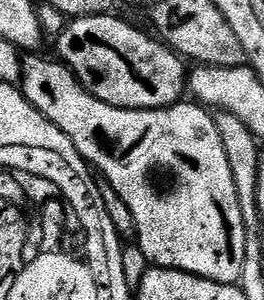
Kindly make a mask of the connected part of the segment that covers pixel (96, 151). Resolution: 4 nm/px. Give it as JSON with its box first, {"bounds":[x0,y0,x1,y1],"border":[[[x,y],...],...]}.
{"bounds":[19,53,247,284],"border":[[[29,53],[21,60],[21,82],[19,84],[21,94],[39,113],[43,113],[43,117],[47,117],[47,121],[56,125],[73,142],[75,149],[85,158],[85,162],[89,164],[90,168],[96,169],[98,172],[101,170],[100,174],[111,185],[111,189],[115,189],[115,193],[119,193],[119,197],[123,197],[123,201],[127,201],[131,214],[135,216],[135,225],[137,226],[136,246],[143,249],[143,253],[149,259],[150,264],[158,267],[170,267],[176,271],[186,271],[216,283],[240,284],[241,274],[245,272],[247,266],[247,258],[245,259],[247,228],[243,221],[243,213],[239,209],[239,197],[235,193],[235,177],[231,177],[231,165],[227,165],[227,153],[223,153],[223,141],[219,141],[219,129],[215,129],[213,115],[204,106],[193,101],[172,103],[172,105],[163,109],[147,109],[146,111],[107,105],[90,93],[64,63],[56,58],[53,58],[54,60],[40,59],[39,56],[40,54],[37,53]]]}

